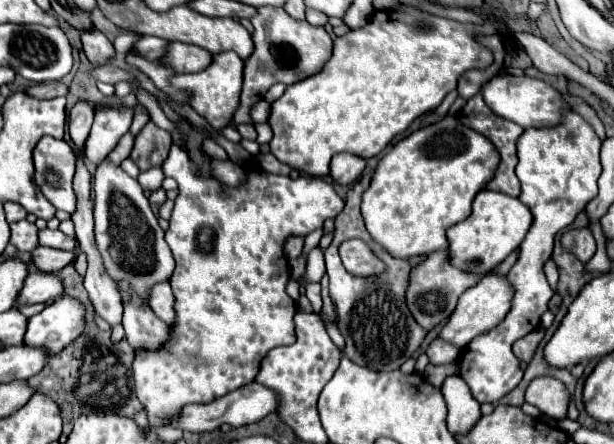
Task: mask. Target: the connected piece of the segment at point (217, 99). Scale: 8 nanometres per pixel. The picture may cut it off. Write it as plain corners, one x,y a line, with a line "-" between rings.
225,51
219,55
213,55
211,65
205,67
199,73
191,73
191,75
175,75
171,77
171,85
187,91
187,103
217,131
221,131
225,125
229,125
231,115
237,107
239,101
239,91
241,91
241,81
243,81
243,61
233,53
233,51

